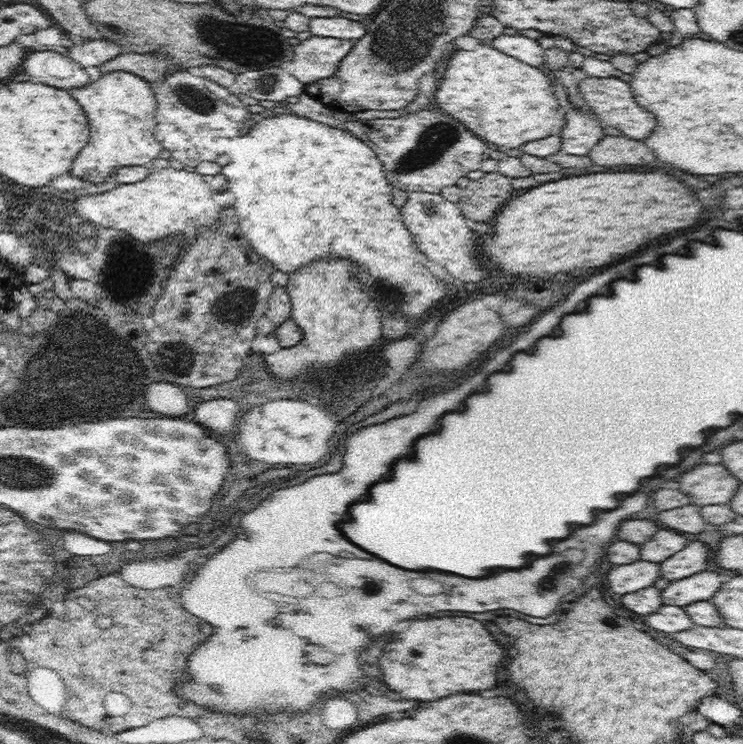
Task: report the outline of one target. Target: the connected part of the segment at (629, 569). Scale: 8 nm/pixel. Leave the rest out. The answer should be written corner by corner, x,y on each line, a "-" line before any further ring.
638,560
632,564
614,566
607,578
612,592
624,595
652,586
660,578
660,568
658,564

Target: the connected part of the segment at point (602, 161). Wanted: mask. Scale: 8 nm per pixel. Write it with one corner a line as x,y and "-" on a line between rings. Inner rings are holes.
604,135
588,156
600,166
646,166
656,160
656,154
644,142
623,135

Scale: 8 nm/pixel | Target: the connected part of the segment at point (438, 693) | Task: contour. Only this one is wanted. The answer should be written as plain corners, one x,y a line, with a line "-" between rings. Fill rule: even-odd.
454,616
454,618
432,618
432,620
418,620
410,622
410,626
392,636
392,640
384,646
379,658
378,668
382,670
390,690
398,692
406,700
438,700
458,692
474,692
474,690
488,690
496,686
496,666
500,664
504,650
492,640
490,632
472,618

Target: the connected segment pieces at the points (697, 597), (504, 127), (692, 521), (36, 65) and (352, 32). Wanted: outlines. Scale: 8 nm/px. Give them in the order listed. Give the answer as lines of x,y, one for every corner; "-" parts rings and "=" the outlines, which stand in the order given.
697,572
684,580
672,582
666,590
662,589
662,604
684,608
695,602
711,600
724,581
725,578
717,572
=
478,44
474,52
460,49
452,56
436,92
436,100
474,134
506,148
518,148
528,140
560,134
566,122
564,110
567,108
560,106
548,76
490,44
=
693,503
682,506
682,508
659,512
657,520
662,526
678,530
678,532
698,534
698,532
704,530
704,518
700,516
700,506
=
50,50
28,52
28,56
22,62
21,70
30,75
30,80
34,83
50,84
56,88
66,88
68,91
72,88
82,88
92,82
85,68
79,62
72,60
70,56
=
342,16
311,18
309,30
316,36
330,36
357,42
366,35
367,27
362,21
353,21

